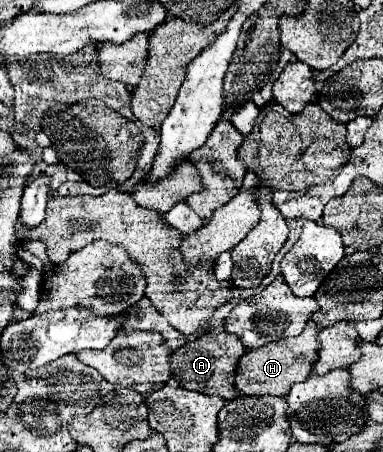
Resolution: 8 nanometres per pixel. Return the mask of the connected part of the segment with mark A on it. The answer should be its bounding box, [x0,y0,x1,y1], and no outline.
[171,332,247,400]

